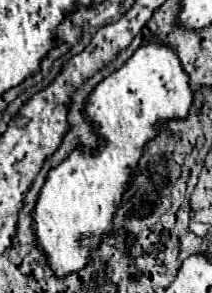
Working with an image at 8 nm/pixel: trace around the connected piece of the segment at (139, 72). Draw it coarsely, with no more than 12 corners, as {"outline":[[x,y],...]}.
{"outline":[[156,42],[92,90],[104,144],[50,170],[32,216],[56,276],[112,228],[188,76]]}

